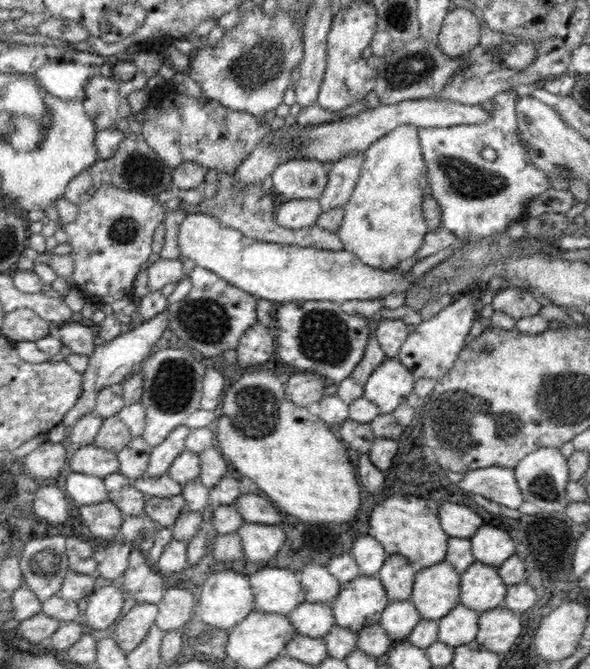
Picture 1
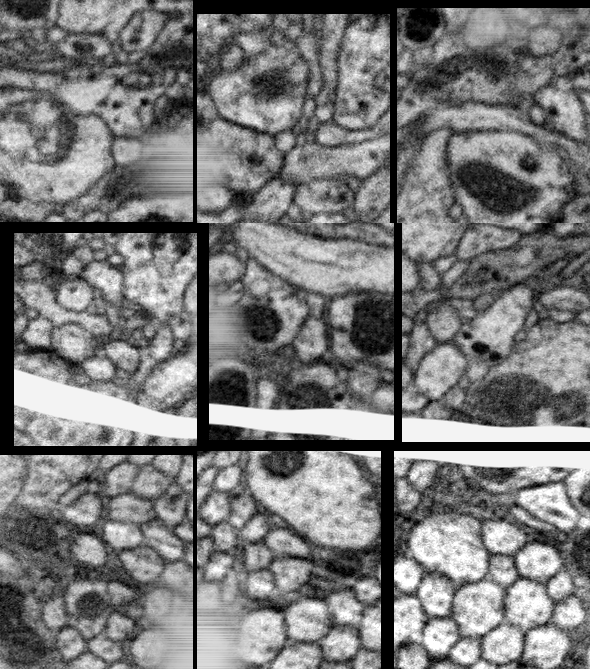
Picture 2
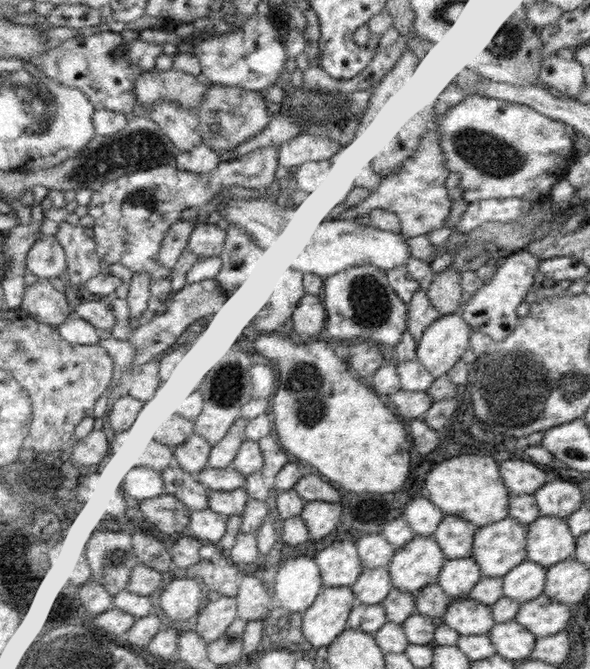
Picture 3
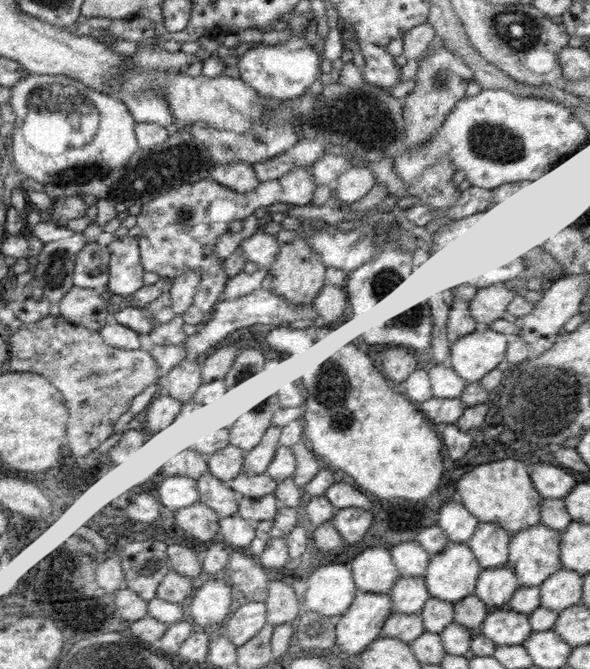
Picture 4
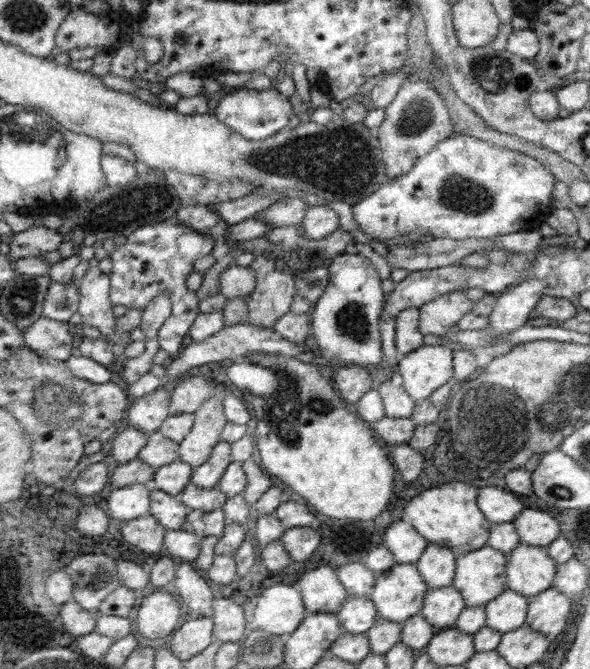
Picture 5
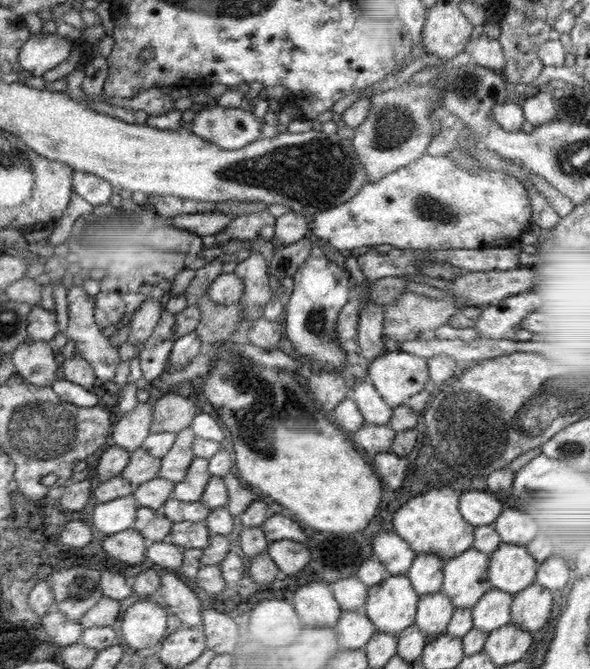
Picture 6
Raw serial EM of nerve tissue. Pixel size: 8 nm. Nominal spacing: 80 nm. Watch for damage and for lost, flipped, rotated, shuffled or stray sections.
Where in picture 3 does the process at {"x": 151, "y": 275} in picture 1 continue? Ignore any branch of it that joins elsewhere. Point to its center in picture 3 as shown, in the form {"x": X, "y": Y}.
{"x": 206, "y": 240}

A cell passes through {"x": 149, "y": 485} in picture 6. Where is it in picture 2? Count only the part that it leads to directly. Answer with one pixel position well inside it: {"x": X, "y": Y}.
{"x": 170, "y": 508}

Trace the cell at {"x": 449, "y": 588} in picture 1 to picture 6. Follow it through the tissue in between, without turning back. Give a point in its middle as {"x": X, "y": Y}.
{"x": 465, "y": 579}

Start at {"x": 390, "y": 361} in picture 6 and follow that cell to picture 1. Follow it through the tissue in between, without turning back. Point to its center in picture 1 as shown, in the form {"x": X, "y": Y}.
{"x": 391, "y": 382}

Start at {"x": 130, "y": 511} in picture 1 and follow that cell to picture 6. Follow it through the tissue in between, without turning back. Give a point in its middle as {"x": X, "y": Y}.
{"x": 154, "y": 527}

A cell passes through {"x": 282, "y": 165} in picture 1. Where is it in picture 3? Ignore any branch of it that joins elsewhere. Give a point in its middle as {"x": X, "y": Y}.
{"x": 302, "y": 149}

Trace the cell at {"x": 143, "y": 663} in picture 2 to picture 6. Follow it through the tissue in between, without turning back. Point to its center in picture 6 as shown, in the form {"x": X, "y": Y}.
{"x": 144, "y": 624}

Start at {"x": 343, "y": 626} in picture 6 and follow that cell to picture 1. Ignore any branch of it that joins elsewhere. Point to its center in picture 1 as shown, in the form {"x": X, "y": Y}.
{"x": 312, "y": 620}

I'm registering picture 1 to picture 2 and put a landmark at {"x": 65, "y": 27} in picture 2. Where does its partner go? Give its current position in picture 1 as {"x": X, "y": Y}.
{"x": 49, "y": 11}

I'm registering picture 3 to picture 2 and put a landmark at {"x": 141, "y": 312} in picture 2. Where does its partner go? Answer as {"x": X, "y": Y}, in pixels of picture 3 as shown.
{"x": 113, "y": 272}

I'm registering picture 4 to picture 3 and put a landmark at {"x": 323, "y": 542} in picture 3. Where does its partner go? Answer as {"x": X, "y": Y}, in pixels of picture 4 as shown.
{"x": 357, "y": 552}

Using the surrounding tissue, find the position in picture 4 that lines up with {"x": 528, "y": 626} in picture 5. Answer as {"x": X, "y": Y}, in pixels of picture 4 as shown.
{"x": 584, "y": 599}

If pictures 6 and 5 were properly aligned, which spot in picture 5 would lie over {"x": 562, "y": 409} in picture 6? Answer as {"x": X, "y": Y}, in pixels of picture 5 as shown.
{"x": 581, "y": 400}

